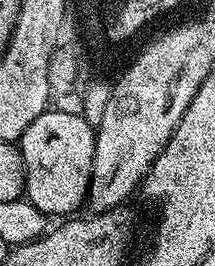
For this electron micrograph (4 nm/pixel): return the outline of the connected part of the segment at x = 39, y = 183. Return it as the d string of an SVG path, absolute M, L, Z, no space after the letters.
M47 109L22 135L20 150L26 165L25 198L51 217L70 217L78 206L87 202L90 178L94 173L95 128L87 116Z

